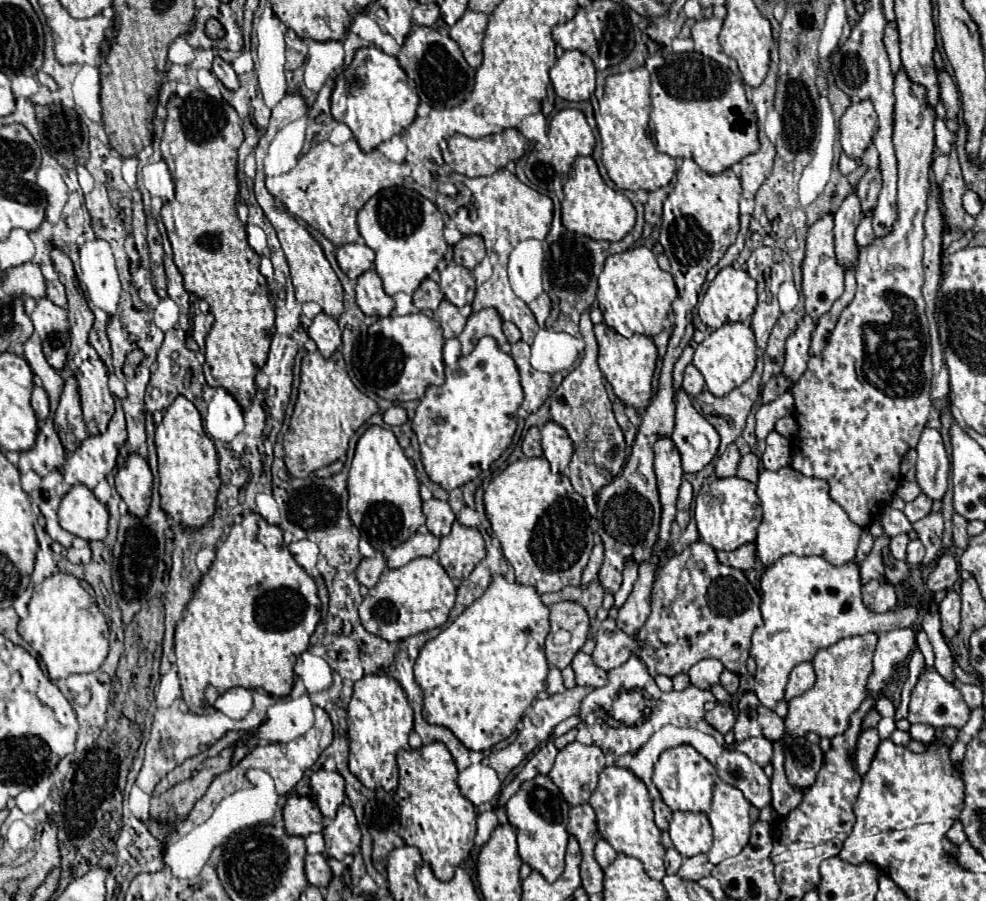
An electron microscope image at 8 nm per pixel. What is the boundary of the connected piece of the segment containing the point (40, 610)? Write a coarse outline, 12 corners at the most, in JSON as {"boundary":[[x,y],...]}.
{"boundary":[[85,580],[35,584],[17,632],[51,680],[97,672],[109,628]]}

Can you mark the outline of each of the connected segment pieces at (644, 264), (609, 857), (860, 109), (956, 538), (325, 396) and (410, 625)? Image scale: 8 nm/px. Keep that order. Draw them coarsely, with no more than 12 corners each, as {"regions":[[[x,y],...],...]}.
{"regions":[[[643,246],[609,256],[603,322],[657,336],[677,286]],[[609,844],[597,846],[597,860],[607,868],[617,858]],[[869,100],[849,106],[839,124],[843,152],[861,160],[877,114]],[[953,514],[953,542],[967,548],[967,520]],[[343,355],[301,362],[283,438],[297,478],[344,460],[377,402],[351,382]],[[435,558],[385,570],[359,618],[395,642],[441,626],[455,584]]]}

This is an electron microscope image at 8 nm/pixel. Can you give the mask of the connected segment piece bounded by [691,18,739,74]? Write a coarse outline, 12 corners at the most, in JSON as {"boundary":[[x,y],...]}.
{"boundary":[[703,18],[691,28],[695,50],[729,66],[737,64],[719,44],[723,20]]}

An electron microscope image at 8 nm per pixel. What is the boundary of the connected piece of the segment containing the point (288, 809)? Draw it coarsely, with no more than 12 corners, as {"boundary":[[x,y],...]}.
{"boundary":[[291,794],[283,808],[289,836],[323,830],[309,796]]}

